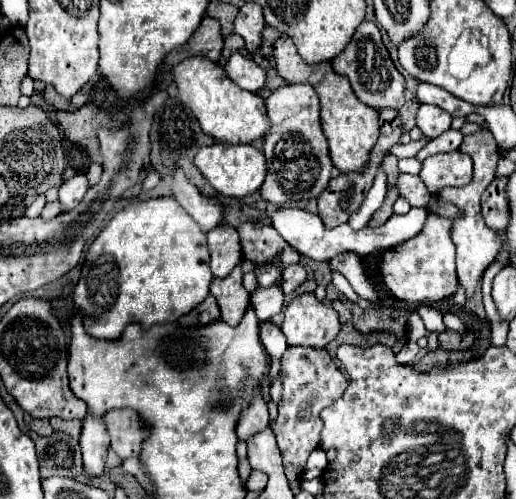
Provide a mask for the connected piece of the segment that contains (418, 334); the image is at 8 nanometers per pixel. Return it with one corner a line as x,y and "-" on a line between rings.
416,312
410,314
410,318
408,318
408,338
416,342
416,340
420,340
426,334
428,334
428,330
424,328
424,322
420,320
420,316

